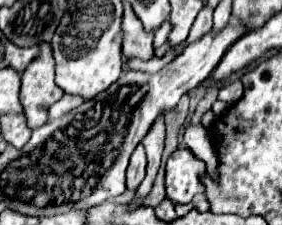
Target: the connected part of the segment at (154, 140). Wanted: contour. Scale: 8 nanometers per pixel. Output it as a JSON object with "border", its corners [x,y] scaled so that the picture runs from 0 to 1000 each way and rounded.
{"border":[[[557,524],[557,542],[543,542],[543,578],[528,578],[528,596],[500,622],[500,640],[514,649],[521,676],[521,782],[500,809],[493,844],[486,844],[486,898],[457,907],[457,924],[486,924],[500,916],[500,880],[514,862],[528,862],[543,800],[557,782],[564,729],[571,729],[571,684],[578,684],[578,622],[585,622],[585,560],[578,560],[578,524]]]}

